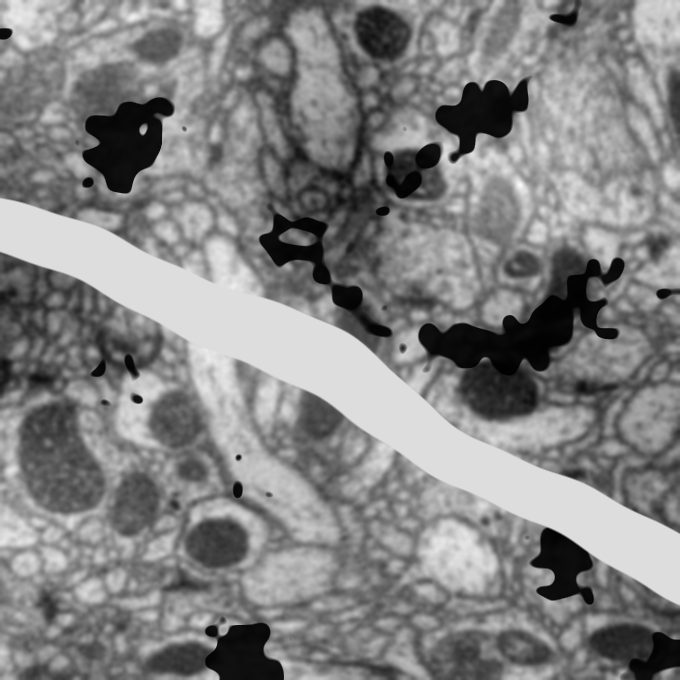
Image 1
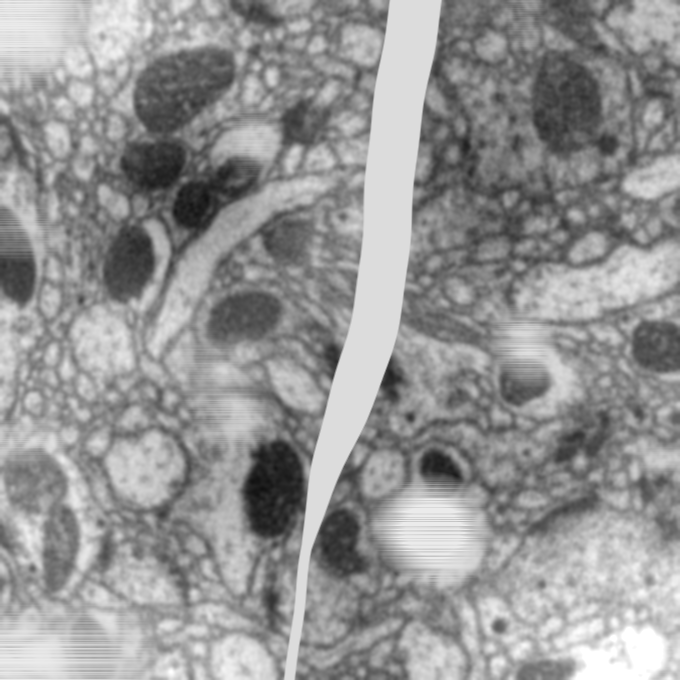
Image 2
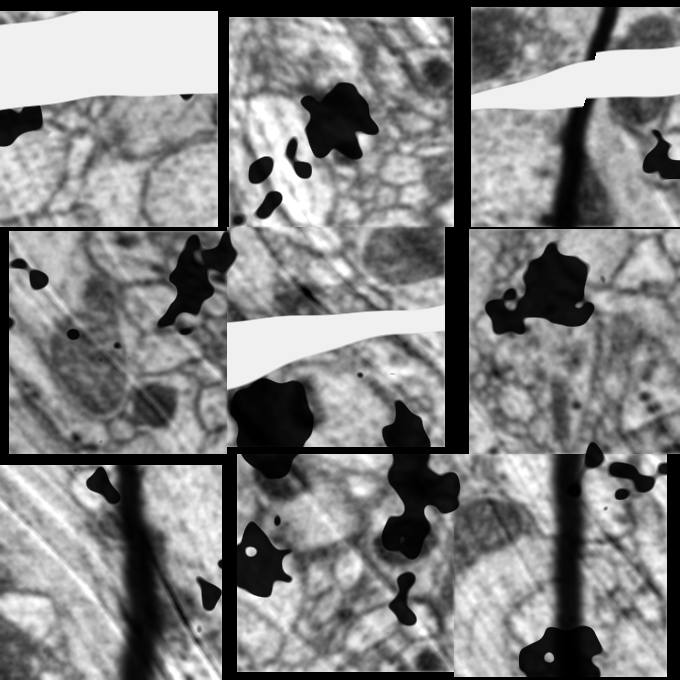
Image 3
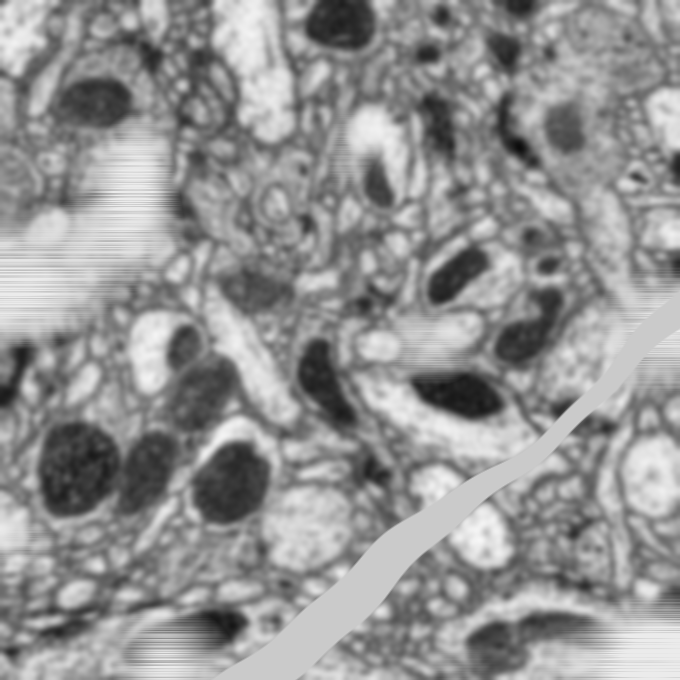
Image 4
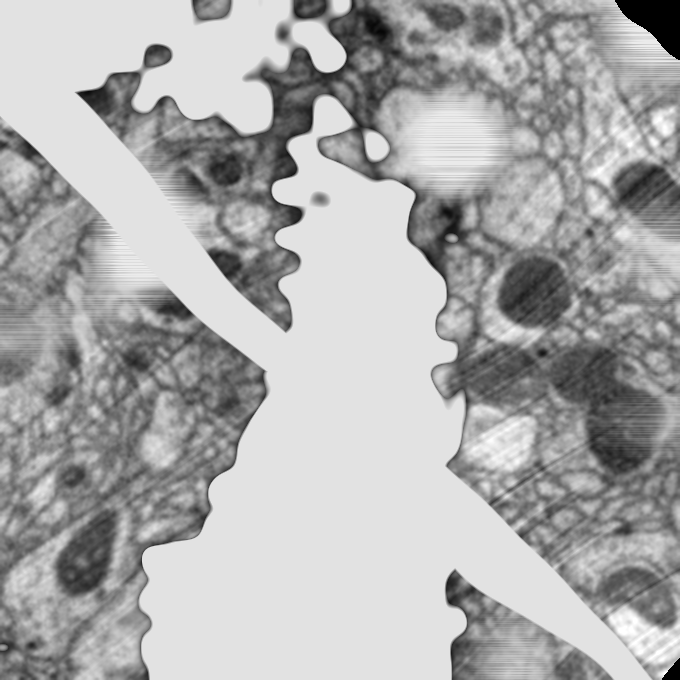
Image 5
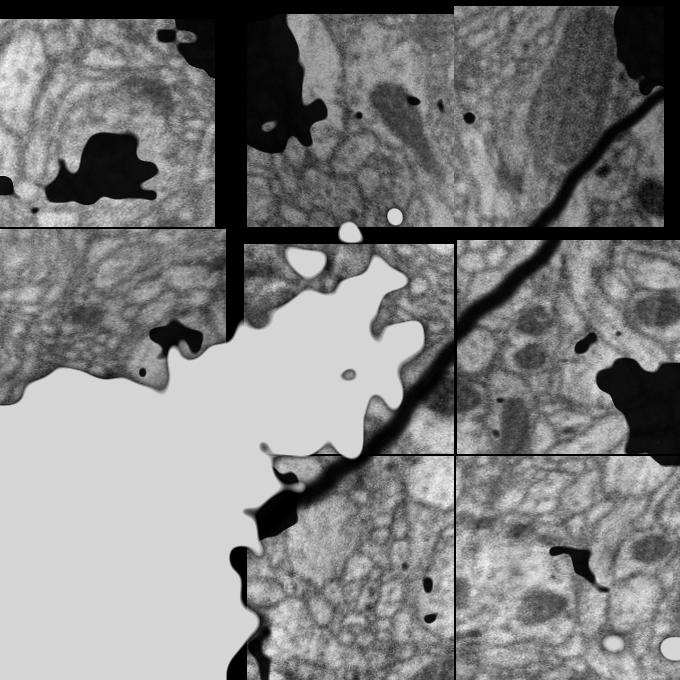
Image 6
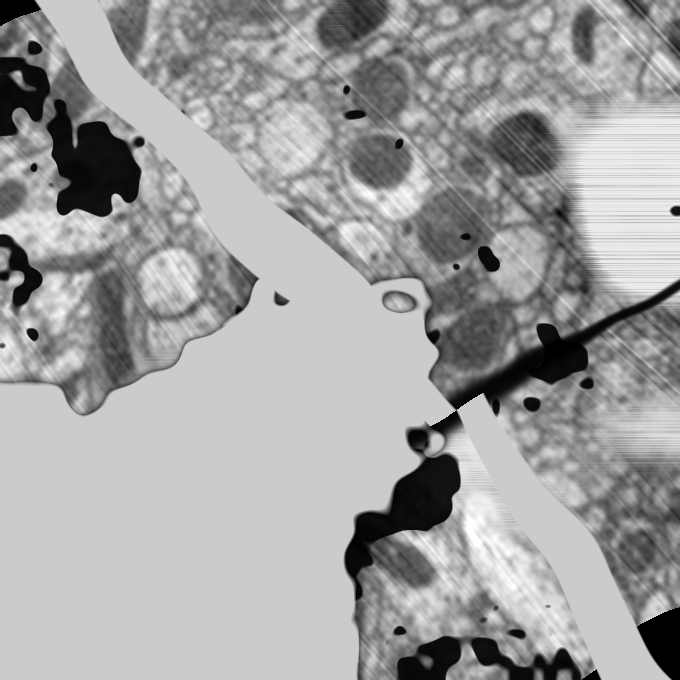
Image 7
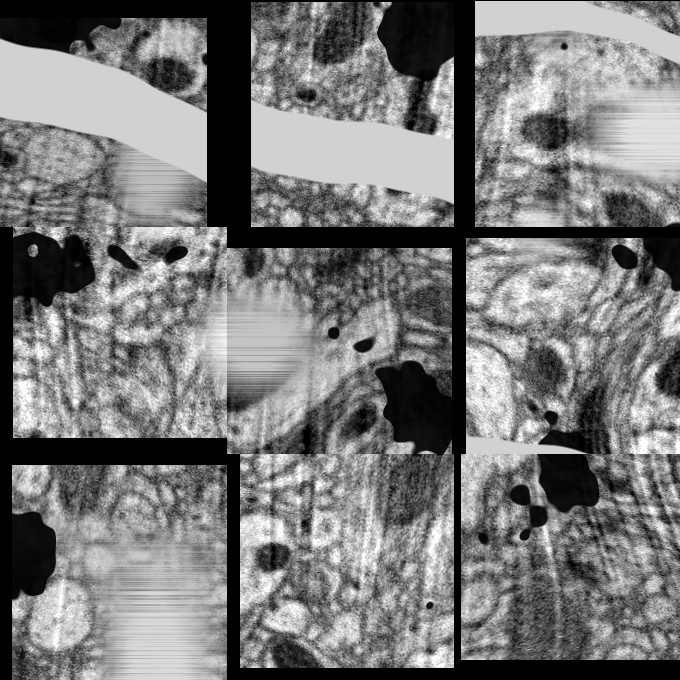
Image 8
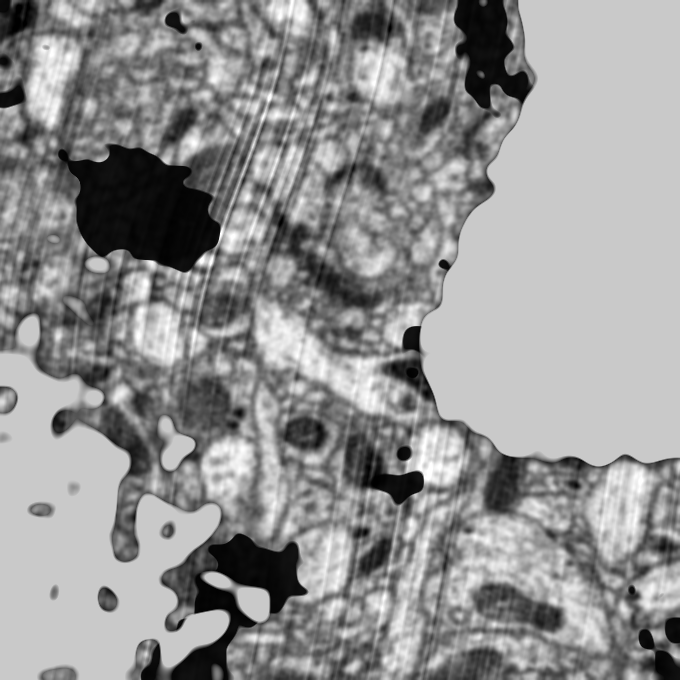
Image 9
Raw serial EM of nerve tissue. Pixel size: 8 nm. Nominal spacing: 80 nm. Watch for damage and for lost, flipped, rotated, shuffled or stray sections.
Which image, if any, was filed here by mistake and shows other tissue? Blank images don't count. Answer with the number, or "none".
3

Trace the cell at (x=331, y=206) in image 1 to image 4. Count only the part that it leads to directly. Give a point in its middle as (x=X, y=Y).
(x=293, y=171)

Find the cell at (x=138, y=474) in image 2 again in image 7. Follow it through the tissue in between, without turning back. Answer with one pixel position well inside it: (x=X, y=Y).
(x=172, y=279)

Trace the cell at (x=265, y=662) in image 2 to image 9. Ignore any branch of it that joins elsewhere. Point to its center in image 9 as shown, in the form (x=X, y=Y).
(x=616, y=513)

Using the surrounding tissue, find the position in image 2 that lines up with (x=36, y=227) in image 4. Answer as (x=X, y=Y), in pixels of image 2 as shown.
(x=363, y=26)

